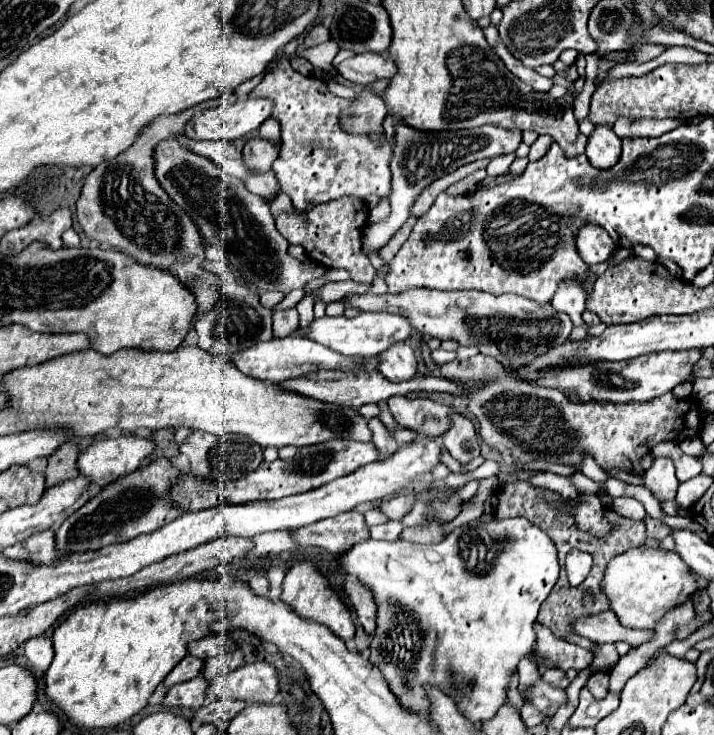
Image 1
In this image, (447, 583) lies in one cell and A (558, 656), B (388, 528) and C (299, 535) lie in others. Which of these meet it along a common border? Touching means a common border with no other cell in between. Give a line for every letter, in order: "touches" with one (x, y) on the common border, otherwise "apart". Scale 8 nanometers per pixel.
A: touches (536, 638)
B: touches (384, 539)
C: touches (350, 547)

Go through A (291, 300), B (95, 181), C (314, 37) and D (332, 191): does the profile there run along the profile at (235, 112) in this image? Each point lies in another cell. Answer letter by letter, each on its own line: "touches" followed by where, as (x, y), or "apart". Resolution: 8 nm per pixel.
A: apart
B: touches (187, 122)
C: apart
D: touches (266, 98)

